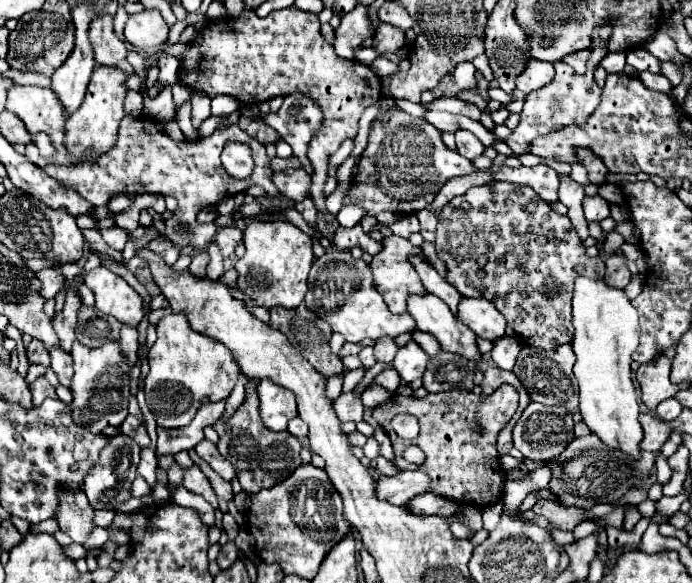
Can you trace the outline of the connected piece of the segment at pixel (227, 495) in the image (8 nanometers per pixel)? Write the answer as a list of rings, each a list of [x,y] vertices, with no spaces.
[[[191,450],[189,452],[189,456],[193,458],[193,462],[205,472],[205,476],[209,478],[209,482],[211,482],[211,486],[213,486],[213,490],[215,490],[215,494],[217,494],[217,498],[219,498],[219,508],[221,508],[221,512],[227,512],[227,504],[229,504],[229,500],[233,498],[233,490],[231,490],[231,484],[229,482],[225,482],[225,480],[219,480],[219,476],[215,476],[215,472],[211,472],[211,468],[197,456],[197,452],[195,450]]]

